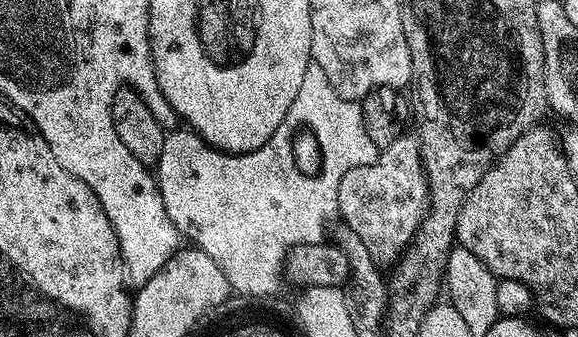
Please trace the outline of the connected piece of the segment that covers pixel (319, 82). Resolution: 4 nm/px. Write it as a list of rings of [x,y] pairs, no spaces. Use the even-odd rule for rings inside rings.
[[[314,60],[306,66],[304,79],[286,114],[286,120],[280,123],[277,131],[261,148],[231,154],[211,146],[194,130],[179,127],[170,129],[164,135],[161,156],[155,163],[156,182],[162,203],[165,204],[167,219],[178,228],[180,235],[191,238],[198,249],[212,256],[231,286],[253,293],[269,292],[277,286],[277,270],[285,248],[324,241],[327,224],[339,209],[337,188],[340,187],[340,176],[352,166],[366,165],[367,158],[376,157],[379,151],[365,131],[362,105],[345,100],[329,83],[329,76],[321,65]],[[296,126],[311,131],[322,153],[322,164],[313,175],[300,172],[296,166],[293,132]]]

